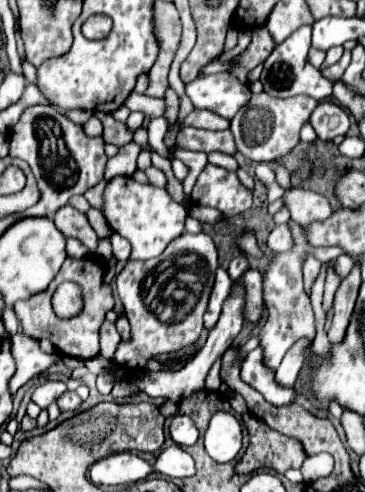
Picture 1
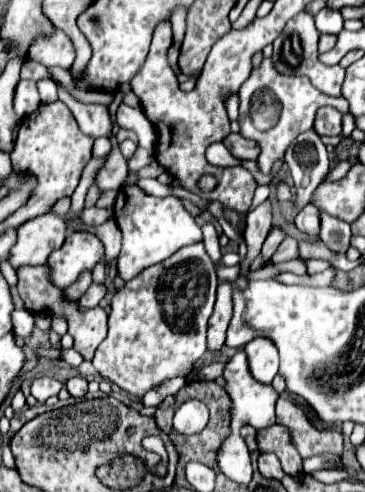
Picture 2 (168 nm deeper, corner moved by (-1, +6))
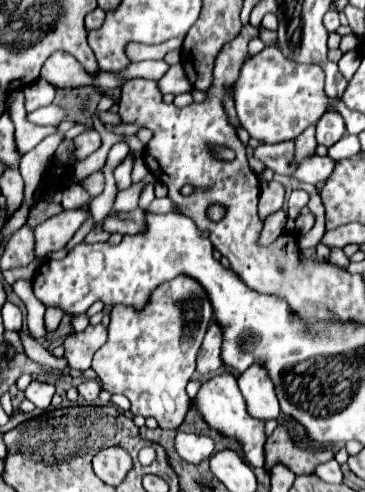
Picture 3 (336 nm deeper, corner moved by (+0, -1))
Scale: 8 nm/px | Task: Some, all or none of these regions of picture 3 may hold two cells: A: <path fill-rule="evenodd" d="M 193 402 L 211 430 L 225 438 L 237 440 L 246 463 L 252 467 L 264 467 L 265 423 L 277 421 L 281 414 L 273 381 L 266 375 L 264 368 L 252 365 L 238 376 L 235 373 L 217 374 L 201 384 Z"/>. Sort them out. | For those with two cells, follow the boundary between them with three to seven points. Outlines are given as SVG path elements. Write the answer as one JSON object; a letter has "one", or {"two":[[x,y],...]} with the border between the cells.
{"A":{"two":[[237,376],[237,384],[245,402],[245,410],[254,418],[264,423]]}}

